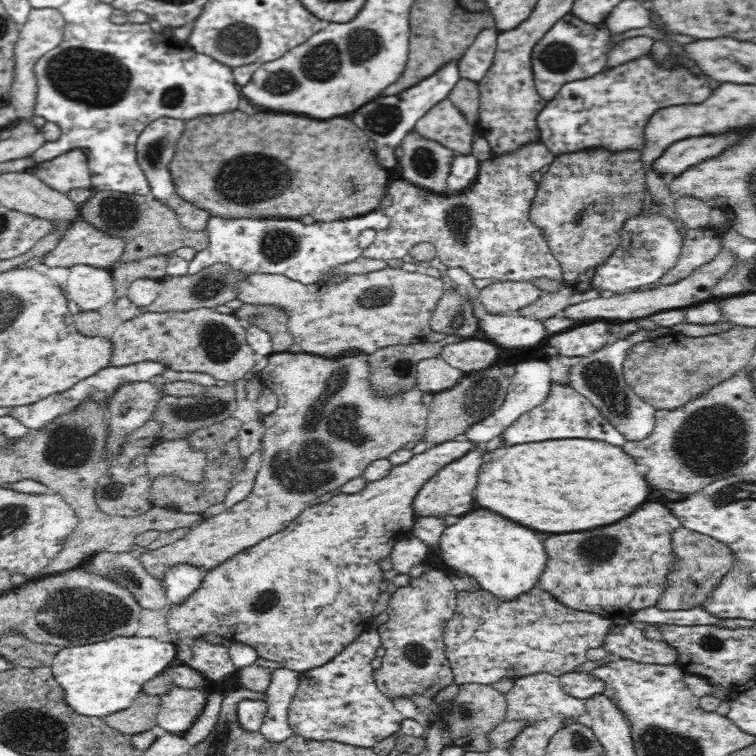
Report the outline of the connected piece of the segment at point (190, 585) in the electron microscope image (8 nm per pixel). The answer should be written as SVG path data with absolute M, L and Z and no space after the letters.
M175 564L161 580L169 604L182 604L194 591L200 588L204 570L196 565Z

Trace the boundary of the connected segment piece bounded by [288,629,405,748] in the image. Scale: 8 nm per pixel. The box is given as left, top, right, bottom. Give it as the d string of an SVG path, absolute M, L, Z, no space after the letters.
M373 629L356 636L333 660L298 676L296 695L288 708L288 724L293 734L313 741L334 740L356 747L372 748L380 740L387 739L401 730L402 717L393 700L385 699L374 683L373 674L378 662L376 651L381 647L380 634Z

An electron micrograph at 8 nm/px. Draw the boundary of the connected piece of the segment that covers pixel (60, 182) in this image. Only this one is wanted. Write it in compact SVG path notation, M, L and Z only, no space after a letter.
M74 148L53 160L36 163L32 174L48 187L64 195L73 189L91 188L87 157L81 149Z

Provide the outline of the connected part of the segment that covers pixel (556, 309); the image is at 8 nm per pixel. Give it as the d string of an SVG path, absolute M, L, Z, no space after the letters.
M565 284L559 292L554 292L552 294L543 293L539 300L518 309L515 313L520 316L532 317L536 320L543 321L544 319L559 315L564 308L571 304L582 302L584 296L580 296L580 294L576 293L578 292L574 286Z

